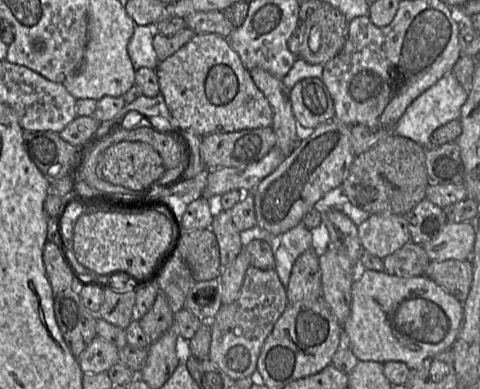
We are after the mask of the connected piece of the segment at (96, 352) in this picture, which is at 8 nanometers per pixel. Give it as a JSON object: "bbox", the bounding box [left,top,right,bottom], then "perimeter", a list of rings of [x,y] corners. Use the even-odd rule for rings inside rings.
{"bbox":[76,336,119,373],"perimeter":[[[96,336],[76,359],[83,373],[107,372],[119,361],[118,350],[114,344]]]}

